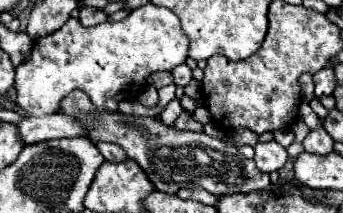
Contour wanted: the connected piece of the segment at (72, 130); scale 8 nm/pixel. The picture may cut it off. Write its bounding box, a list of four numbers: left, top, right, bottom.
[16,114,86,144]

